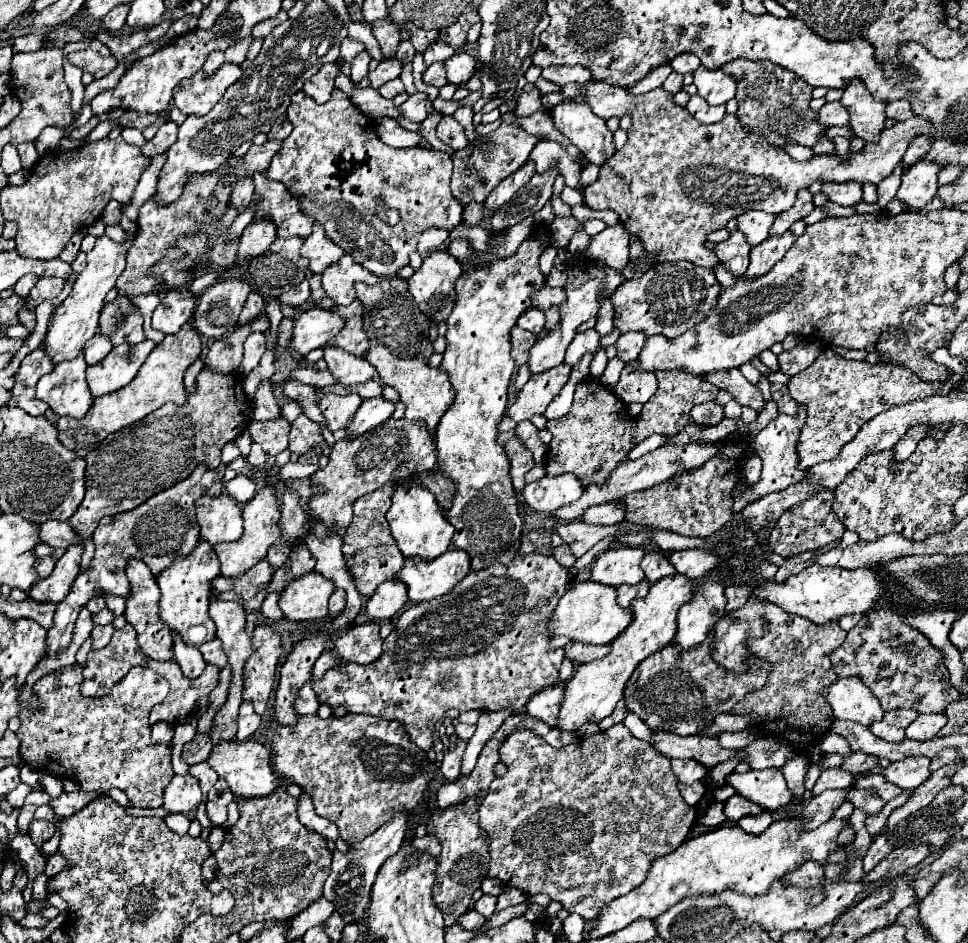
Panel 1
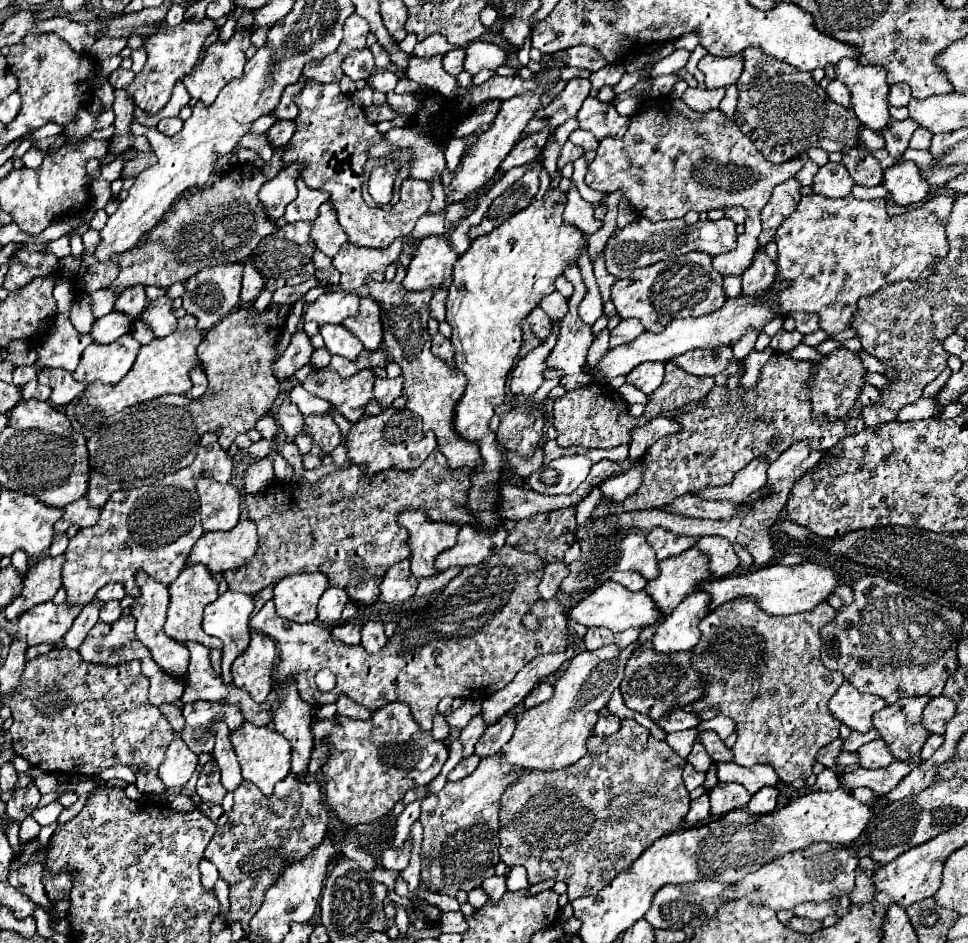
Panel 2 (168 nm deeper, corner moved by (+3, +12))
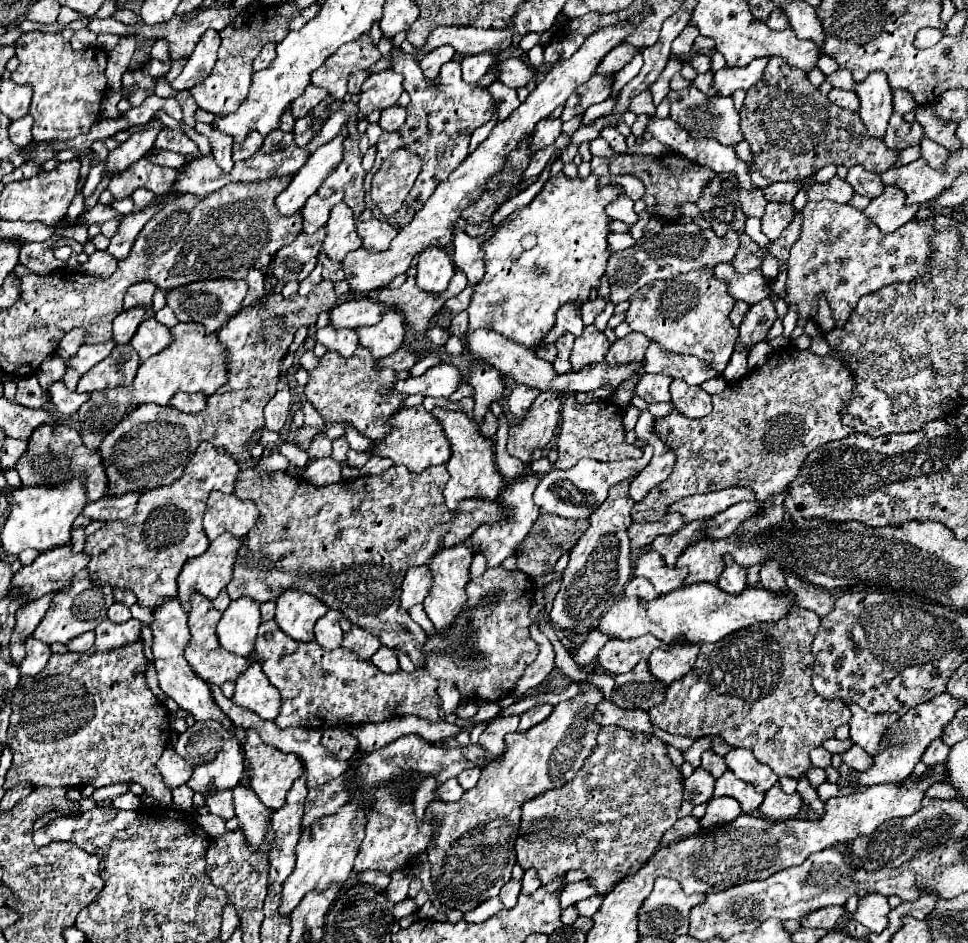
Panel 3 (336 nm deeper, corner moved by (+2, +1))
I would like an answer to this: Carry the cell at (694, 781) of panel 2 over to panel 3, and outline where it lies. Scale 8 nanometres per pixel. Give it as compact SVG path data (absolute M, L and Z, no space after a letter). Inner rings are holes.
M696 768L694 774L684 780L684 800L692 804L708 802L712 798L712 792L714 792L714 778L710 776L710 772L702 768Z

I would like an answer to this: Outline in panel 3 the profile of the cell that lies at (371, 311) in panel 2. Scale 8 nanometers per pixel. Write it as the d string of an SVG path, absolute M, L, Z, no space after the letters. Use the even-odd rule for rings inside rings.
M388 310L382 314L382 320L374 326L362 326L356 330L360 346L368 348L372 356L384 358L396 352L404 340L404 318L398 310Z

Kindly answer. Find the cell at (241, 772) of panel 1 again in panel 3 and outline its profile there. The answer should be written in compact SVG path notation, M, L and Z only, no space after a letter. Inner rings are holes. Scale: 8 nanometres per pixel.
M248 728L246 730L246 744L244 744L244 770L250 776L250 786L256 792L256 796L260 798L260 802L272 810L278 810L286 804L286 794L288 794L292 782L300 776L302 764L300 764L298 756L280 752L274 746L266 746L260 740L260 736L256 734L256 730Z

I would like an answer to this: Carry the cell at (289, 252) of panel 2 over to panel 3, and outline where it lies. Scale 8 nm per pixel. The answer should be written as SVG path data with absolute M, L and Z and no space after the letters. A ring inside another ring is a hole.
M320 228L312 236L300 232L290 246L282 246L274 254L274 260L270 264L270 276L276 282L304 280L316 266L316 258L324 242L324 236L326 236L324 228Z

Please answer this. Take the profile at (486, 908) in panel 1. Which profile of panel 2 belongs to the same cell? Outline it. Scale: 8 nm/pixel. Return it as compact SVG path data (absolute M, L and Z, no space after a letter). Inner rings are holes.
M489 877L483 883L483 889L489 893L491 901L499 901L507 891L507 879L505 877Z

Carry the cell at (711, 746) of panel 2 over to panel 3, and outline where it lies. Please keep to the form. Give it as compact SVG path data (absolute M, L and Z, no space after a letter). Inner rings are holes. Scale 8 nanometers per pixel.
M732 748L724 756L724 760L726 760L728 770L732 770L740 780L754 784L754 788L758 792L766 792L770 786L774 786L778 782L778 776L764 764L758 764L750 750Z

